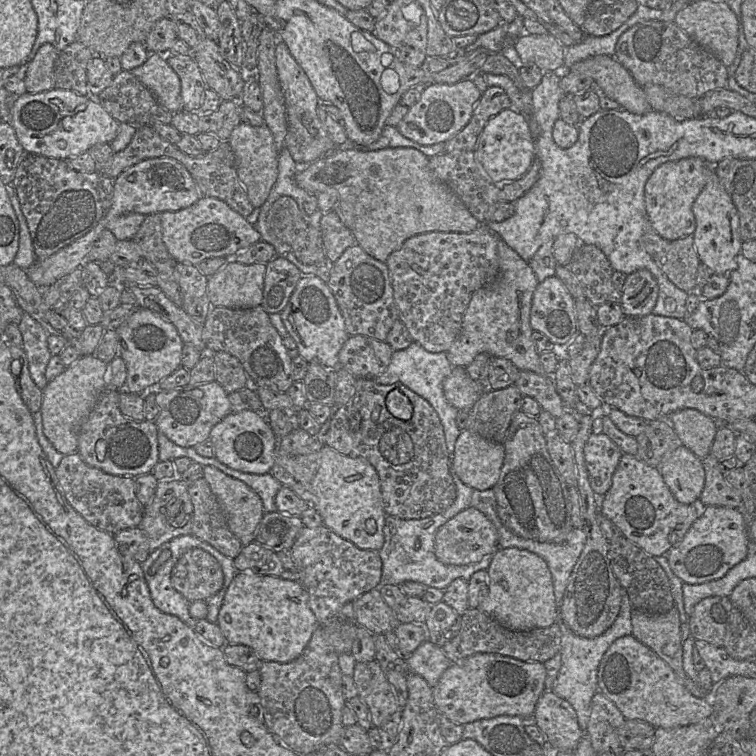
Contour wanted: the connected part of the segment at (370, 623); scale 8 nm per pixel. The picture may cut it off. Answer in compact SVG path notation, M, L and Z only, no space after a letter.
M378 588L372 589L359 596L353 602L355 622L372 634L385 634L393 631L400 623L394 610L382 599Z

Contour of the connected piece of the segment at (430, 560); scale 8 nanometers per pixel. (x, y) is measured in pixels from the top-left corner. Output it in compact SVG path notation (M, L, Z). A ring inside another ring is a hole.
M454 468L449 473L456 486L457 496L454 503L444 512L422 519L400 519L386 516L384 524L384 544L378 551L382 561L382 576L380 585L400 585L413 581L425 586L445 590L450 583L458 578L469 581L471 576L480 570L487 570L493 555L486 555L480 562L469 565L446 565L441 563L434 553L434 540L438 529L456 514L471 506L473 488L464 484L457 476ZM420 541L420 547L415 548L415 542Z

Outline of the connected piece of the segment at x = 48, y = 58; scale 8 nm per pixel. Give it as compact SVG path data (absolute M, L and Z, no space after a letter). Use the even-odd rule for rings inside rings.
M49 43L42 45L28 63L24 76L27 93L39 93L55 87L54 65L58 50Z

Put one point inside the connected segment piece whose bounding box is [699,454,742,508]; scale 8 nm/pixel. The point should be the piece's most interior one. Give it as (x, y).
(717, 492)

